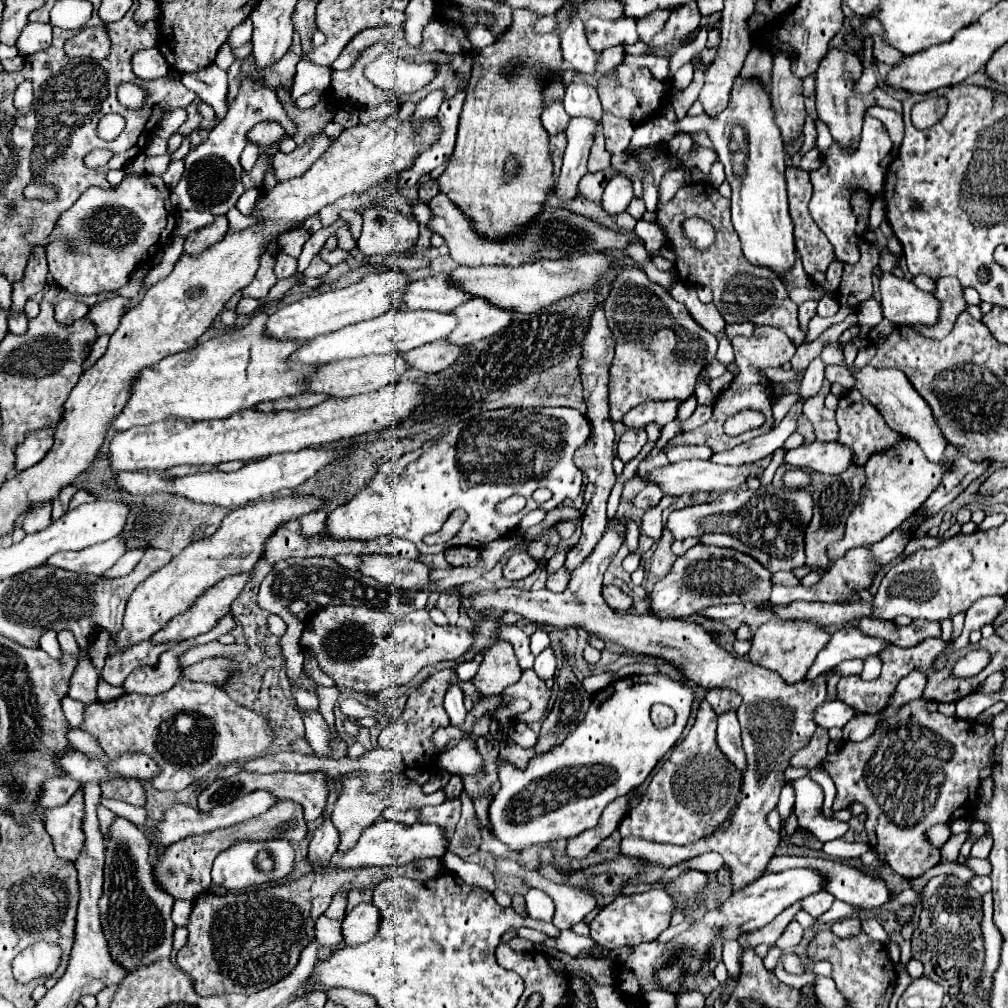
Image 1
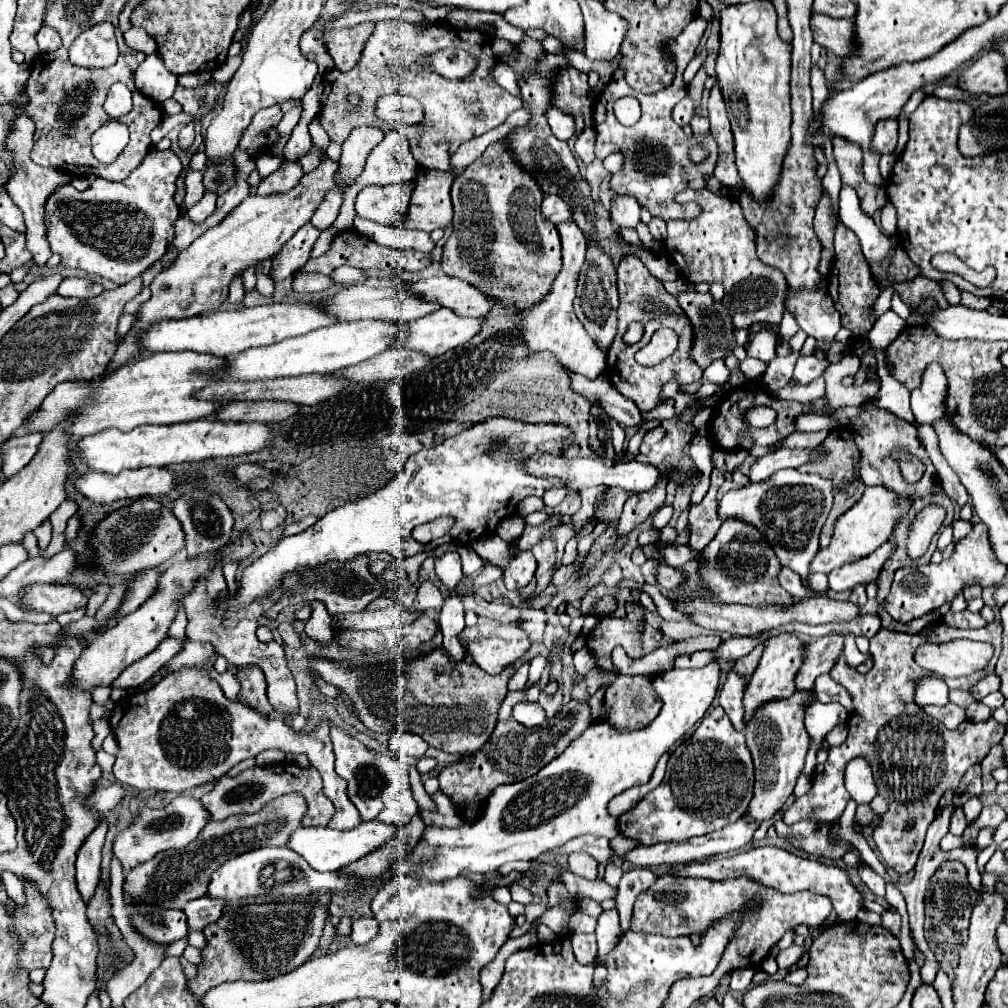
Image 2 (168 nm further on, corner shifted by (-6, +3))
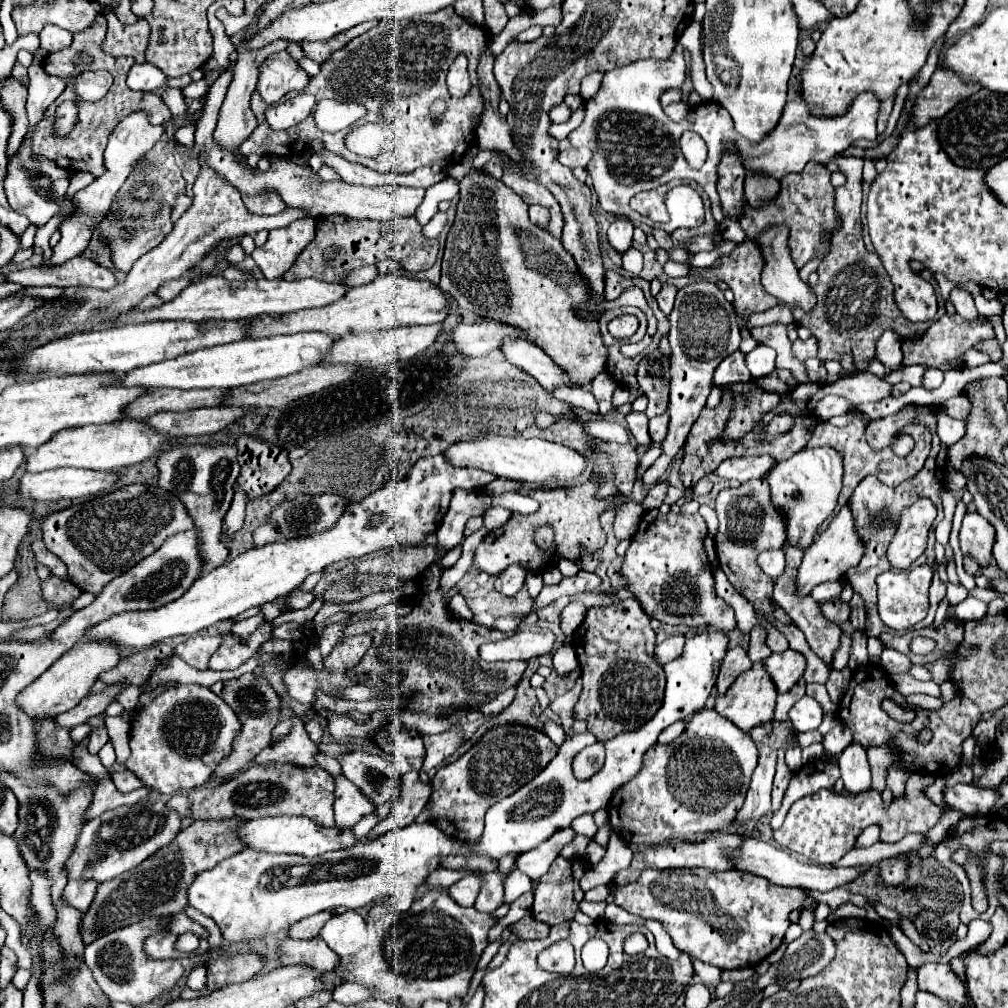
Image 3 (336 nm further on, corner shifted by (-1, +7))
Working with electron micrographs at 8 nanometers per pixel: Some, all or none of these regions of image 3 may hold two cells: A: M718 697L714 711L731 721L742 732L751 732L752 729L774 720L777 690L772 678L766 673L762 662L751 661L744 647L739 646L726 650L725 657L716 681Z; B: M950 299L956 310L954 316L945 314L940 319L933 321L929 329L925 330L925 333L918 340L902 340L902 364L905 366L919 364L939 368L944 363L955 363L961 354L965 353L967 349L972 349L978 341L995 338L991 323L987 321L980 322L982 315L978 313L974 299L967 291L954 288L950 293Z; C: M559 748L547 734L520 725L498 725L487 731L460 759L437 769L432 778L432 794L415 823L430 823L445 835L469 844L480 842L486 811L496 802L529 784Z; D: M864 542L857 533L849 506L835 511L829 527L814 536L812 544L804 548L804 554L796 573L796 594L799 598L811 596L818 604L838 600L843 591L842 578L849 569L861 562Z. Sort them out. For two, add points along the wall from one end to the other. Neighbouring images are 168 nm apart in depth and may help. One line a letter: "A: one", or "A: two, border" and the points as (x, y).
A: two, border (753, 661), (751, 666), (742, 672), (718, 696)
B: two, border (955, 312), (967, 320), (979, 320)
C: one
D: two, border (841, 580), (821, 582), (811, 591), (810, 595)

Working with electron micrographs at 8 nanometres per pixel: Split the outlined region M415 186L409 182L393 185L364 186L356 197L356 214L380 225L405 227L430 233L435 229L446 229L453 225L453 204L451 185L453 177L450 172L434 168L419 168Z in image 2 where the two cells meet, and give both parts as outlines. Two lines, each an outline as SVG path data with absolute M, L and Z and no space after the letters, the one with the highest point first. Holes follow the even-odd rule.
M419 168L415 179L417 183L407 207L404 227L430 233L453 225L452 174L434 168Z
M409 182L364 186L356 197L356 214L380 225L404 227L407 207L415 186Z

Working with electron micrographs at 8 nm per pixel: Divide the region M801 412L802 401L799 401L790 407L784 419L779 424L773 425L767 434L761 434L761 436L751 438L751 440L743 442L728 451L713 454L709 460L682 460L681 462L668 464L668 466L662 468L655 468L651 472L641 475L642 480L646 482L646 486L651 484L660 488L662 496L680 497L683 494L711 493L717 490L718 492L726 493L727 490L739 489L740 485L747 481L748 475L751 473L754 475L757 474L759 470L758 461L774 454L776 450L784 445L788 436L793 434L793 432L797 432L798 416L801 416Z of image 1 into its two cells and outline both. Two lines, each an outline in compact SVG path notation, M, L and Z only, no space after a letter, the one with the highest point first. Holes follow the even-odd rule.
M799 401L790 407L784 419L779 424L773 425L767 434L751 438L751 440L743 442L728 451L713 454L709 461L731 466L761 461L763 458L774 454L776 450L784 445L788 436L793 434L793 432L797 432L798 416L801 416L801 412L802 401Z
M682 460L675 464L668 464L662 468L655 468L651 472L641 475L646 486L656 485L662 491L662 496L682 496L683 494L698 494L699 492L726 493L727 490L739 489L751 473L756 475L759 470L757 463L743 464L739 466L723 465L709 460Z

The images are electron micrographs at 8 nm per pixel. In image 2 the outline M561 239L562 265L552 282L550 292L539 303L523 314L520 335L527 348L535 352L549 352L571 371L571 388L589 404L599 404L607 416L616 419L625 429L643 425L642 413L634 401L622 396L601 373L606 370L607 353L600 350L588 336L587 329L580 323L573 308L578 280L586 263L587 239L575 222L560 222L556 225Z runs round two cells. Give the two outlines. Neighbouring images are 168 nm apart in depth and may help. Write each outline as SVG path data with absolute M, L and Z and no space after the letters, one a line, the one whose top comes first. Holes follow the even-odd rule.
M560 222L556 225L561 239L562 265L552 282L550 292L539 303L523 314L520 335L527 348L535 352L549 352L571 371L586 378L595 379L606 370L607 353L600 350L588 336L587 329L580 323L573 308L578 280L586 263L587 239L575 222Z
M571 374L571 388L578 392L589 404L599 404L607 416L616 419L625 429L643 425L642 413L634 401L622 396L607 378L601 375L595 379L583 375Z

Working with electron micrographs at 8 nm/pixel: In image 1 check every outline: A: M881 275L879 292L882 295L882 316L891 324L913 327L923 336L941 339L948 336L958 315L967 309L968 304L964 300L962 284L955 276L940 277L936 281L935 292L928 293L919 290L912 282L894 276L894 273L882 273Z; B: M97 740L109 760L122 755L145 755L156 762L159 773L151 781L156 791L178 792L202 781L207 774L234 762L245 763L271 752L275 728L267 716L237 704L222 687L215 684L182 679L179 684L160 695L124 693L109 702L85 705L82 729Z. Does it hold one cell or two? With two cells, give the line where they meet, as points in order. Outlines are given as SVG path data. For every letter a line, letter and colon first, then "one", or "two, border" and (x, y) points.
A: two, border (933, 293), (940, 303), (937, 321), (931, 326), (919, 326), (916, 324), (913, 327)
B: one

